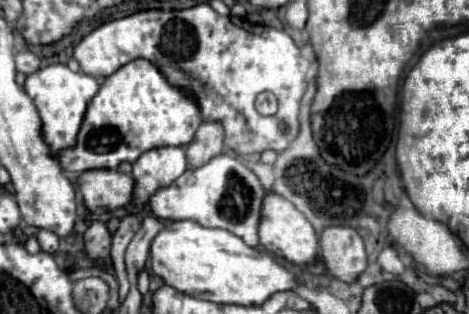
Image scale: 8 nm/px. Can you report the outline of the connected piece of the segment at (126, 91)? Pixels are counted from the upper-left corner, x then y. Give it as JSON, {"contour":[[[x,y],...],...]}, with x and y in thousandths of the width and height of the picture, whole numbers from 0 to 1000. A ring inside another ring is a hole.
{"contour":[[[288,188],[249,220],[241,239],[224,245],[211,277],[211,303],[203,303],[203,315],[194,315],[194,341],[186,341],[186,379],[177,379],[177,404],[168,411],[168,455],[160,455],[151,481],[122,481],[122,506],[143,557],[164,557],[186,538],[249,538],[254,519],[284,519],[301,487],[318,475],[356,462],[399,462],[429,392],[433,385],[420,322],[403,315],[399,290],[360,271],[326,201],[309,188]]]}

